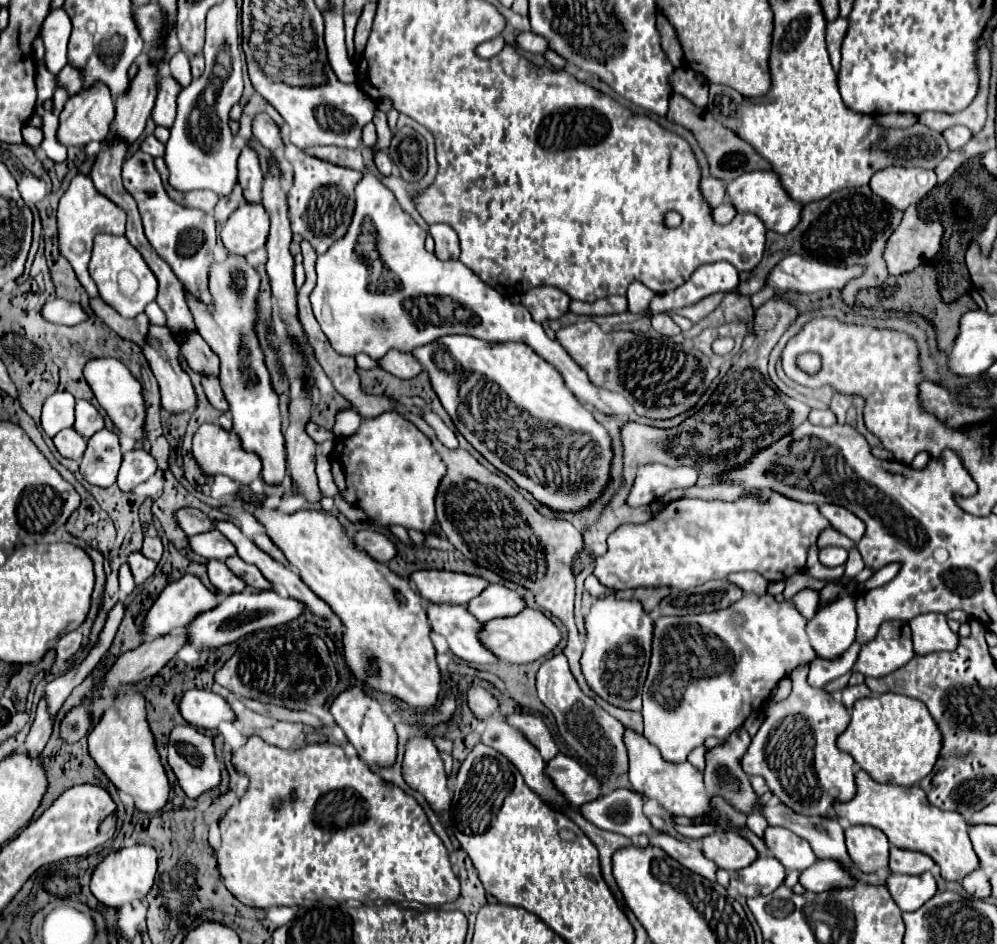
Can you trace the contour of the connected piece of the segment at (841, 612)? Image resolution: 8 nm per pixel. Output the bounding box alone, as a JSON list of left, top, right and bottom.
[808,593,856,659]

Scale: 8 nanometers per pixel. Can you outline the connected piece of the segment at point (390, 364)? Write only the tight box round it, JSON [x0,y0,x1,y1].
[380,353,420,379]

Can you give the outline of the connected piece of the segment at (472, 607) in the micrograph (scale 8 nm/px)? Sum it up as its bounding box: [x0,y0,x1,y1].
[466,585,524,623]

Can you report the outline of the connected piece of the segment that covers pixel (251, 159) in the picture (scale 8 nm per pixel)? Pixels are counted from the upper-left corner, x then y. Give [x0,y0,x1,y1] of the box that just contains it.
[238,145,264,203]

